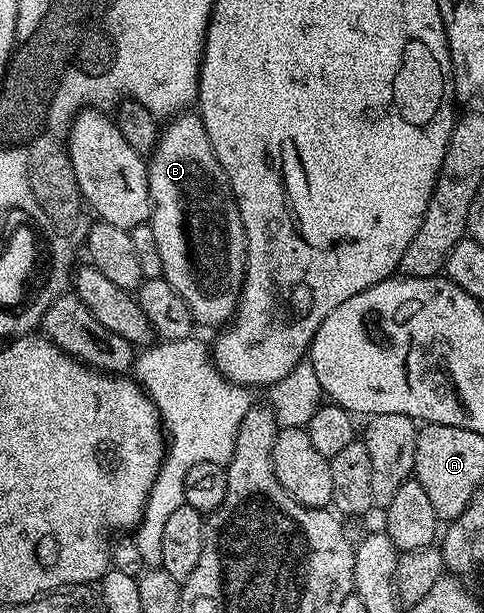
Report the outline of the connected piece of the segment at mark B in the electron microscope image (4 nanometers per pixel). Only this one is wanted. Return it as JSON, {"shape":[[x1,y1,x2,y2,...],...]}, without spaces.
{"shape":[[182,113,170,118,160,128,157,148,147,159,149,169,149,198,151,200,151,222,155,241,159,244,159,257,163,260,163,277,187,301,194,324,220,328,228,324,237,314,237,303,241,300,241,286,245,280,245,258,247,241,243,221,239,217,233,187,229,184,223,165,213,152,207,129,200,114]]}

